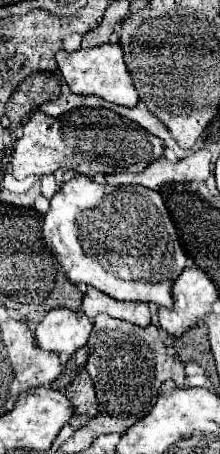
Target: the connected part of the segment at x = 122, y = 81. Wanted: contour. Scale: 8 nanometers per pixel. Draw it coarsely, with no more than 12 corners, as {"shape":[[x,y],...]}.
{"shape":[[117,43],[73,53],[57,65],[77,95],[123,107],[139,103]]}

